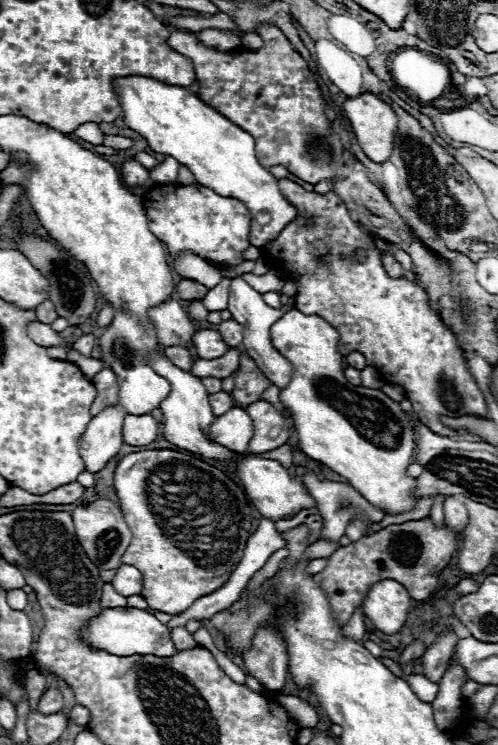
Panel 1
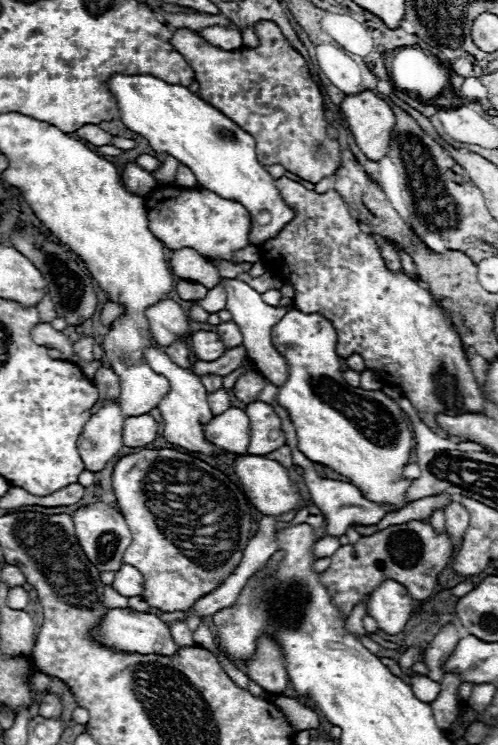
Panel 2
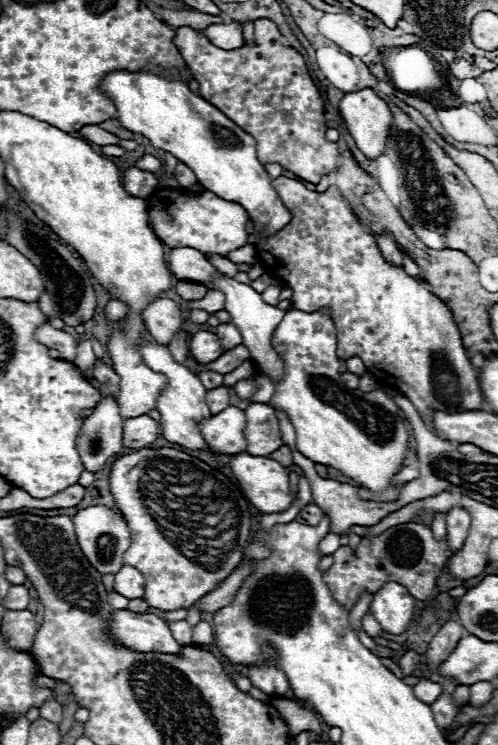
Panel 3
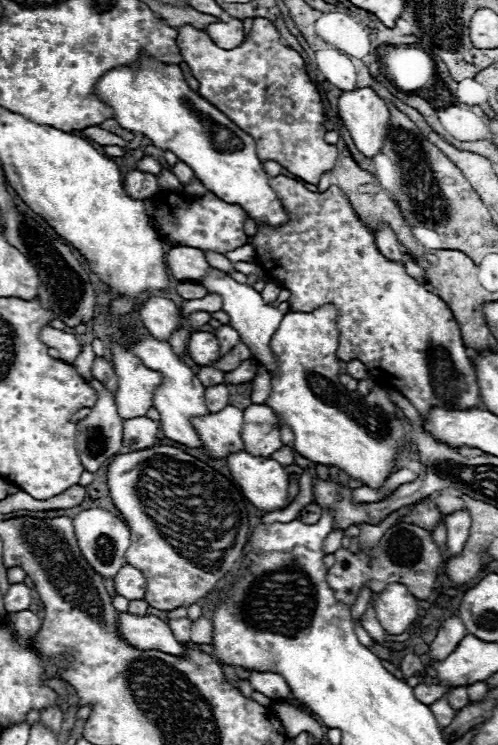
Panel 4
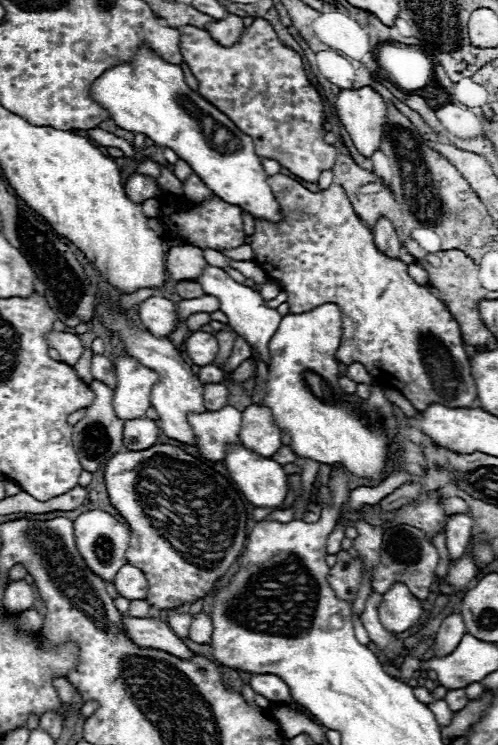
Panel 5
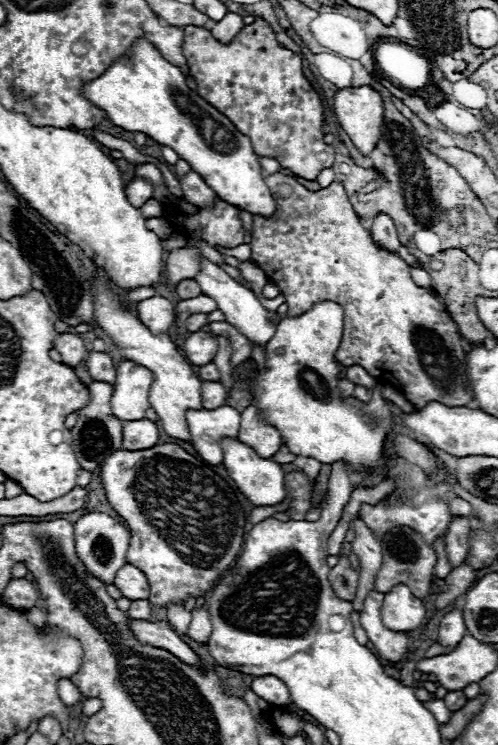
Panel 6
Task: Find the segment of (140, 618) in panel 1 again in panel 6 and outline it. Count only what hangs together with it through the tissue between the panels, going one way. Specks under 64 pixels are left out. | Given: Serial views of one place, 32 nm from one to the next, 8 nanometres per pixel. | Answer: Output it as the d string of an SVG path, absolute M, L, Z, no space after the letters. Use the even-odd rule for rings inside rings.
M130 620L130 628L134 636L142 644L152 644L156 648L164 648L182 662L196 666L200 662L198 654L166 624L166 622L150 622L150 620Z

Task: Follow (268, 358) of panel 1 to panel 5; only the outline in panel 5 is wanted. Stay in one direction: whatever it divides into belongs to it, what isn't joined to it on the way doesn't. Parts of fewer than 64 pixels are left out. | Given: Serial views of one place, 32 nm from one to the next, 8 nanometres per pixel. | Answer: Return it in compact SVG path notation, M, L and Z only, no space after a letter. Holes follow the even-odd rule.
M206 264L204 272L196 278L196 282L200 282L200 286L204 286L204 292L208 296L216 296L218 302L220 302L220 310L228 316L228 324L254 348L262 354L264 362L268 362L268 342L272 338L272 334L276 332L282 316L272 310L272 308L266 308L264 306L264 300L258 292L254 292L252 288L244 286L244 284L238 284L236 280L232 280L222 268L216 268L212 264Z

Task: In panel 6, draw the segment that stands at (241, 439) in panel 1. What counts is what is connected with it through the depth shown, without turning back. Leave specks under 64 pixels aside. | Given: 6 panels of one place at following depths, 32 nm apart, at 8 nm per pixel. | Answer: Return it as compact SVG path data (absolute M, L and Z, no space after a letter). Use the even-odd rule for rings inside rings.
M220 406L214 410L188 410L188 430L192 434L190 444L212 466L222 464L220 438L236 438L240 426L240 412L232 406Z

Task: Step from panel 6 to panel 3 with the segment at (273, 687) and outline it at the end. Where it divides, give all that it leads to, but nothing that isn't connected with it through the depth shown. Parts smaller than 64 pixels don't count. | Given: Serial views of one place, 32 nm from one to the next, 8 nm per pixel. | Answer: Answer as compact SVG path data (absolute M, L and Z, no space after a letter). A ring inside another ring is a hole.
M252 666L248 678L270 698L284 698L288 692L288 680L276 666Z

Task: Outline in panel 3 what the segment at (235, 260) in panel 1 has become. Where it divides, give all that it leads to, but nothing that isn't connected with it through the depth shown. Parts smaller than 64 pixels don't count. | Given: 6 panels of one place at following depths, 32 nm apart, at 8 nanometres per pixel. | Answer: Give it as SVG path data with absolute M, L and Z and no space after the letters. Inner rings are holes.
M160 188L148 198L148 202L150 202L150 226L156 232L156 236L170 248L190 246L204 254L226 256L228 252L248 244L246 234L246 222L250 218L248 212L240 204L226 202L208 190L202 194L190 194L184 190Z

